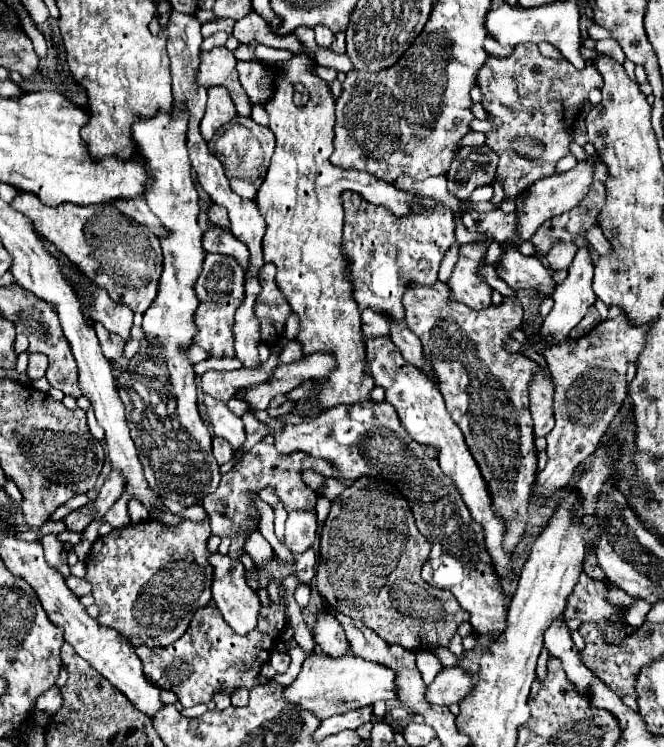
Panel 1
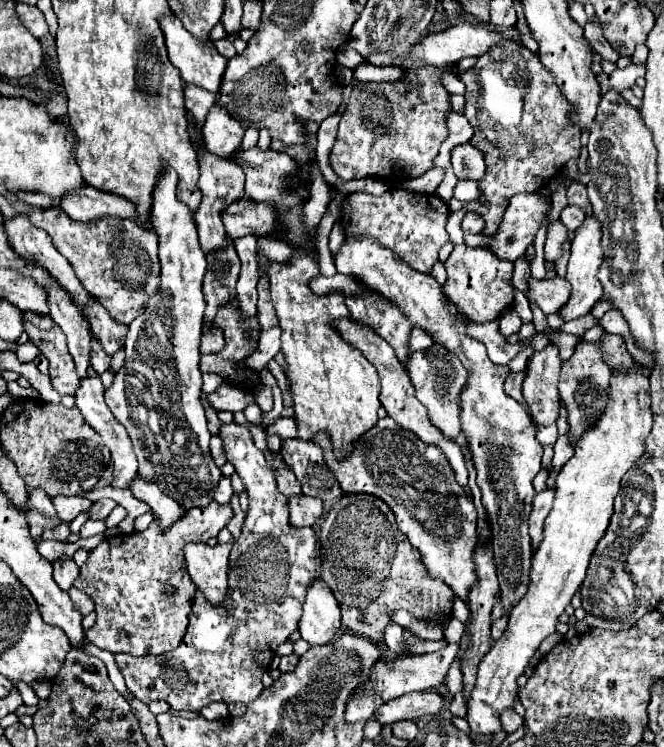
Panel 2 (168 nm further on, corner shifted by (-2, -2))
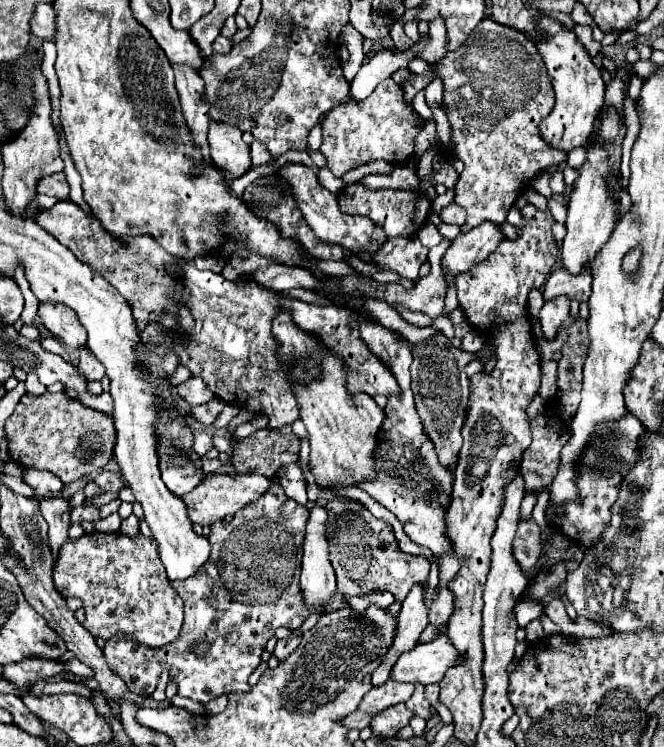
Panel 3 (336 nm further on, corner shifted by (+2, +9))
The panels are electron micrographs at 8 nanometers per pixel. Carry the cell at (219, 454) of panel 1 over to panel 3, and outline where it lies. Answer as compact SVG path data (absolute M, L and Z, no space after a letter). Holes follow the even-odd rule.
M199 432L193 436L193 450L199 454L199 456L205 456L209 450L211 450L211 436L207 432Z

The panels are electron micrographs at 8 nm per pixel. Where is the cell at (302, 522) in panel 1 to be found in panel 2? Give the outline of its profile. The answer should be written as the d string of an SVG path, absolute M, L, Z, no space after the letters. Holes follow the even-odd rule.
M301 495L289 499L291 527L311 527L323 515L323 503L319 499Z

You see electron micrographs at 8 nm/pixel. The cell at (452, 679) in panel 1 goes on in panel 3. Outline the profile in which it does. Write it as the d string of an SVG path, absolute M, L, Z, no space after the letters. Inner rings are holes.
M387 680L387 684L381 684L379 688L371 688L371 692L367 692L367 696L363 696L359 708L341 720L343 726L347 728L357 728L363 730L369 726L371 718L375 714L379 714L381 710L399 704L399 702L407 702L407 698L413 694L413 686L411 684L403 684L403 682L395 682L395 680Z

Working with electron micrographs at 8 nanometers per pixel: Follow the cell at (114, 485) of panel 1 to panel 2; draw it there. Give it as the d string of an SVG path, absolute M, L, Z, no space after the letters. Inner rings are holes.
M91 375L91 377L81 379L77 395L75 395L75 403L81 409L83 419L101 435L103 443L111 449L111 457L113 457L113 481L111 481L111 487L115 487L115 489L129 489L131 479L135 479L135 475L137 475L137 457L133 453L131 437L127 435L125 427L113 417L113 413L109 411L105 399L103 399L103 383L101 383L99 375Z

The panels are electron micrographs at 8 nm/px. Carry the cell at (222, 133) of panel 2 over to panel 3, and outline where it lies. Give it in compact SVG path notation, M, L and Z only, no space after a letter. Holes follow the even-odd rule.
M211 122L209 126L211 160L219 170L233 174L233 178L239 178L253 168L249 144L241 140L241 134L243 132L235 126L217 122Z

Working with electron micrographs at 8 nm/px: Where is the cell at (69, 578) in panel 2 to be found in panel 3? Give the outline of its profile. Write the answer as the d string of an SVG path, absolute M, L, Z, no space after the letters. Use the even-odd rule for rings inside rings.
M53 496L53 498L43 498L39 502L41 514L49 524L49 546L53 550L53 554L57 556L59 546L69 538L67 530L69 530L69 516L71 516L71 508L69 508L69 500L61 498L61 496Z

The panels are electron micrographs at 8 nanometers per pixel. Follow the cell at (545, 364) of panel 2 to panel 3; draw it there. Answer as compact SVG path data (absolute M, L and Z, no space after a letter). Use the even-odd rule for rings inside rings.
M557 296L555 300L547 300L541 308L541 330L551 340L555 330L569 316L569 300L565 296Z

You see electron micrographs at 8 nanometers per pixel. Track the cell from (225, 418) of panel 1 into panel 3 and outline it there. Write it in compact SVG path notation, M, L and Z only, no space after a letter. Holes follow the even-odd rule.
M273 482L271 488L269 488L257 502L251 502L247 508L239 510L229 524L225 524L225 522L215 522L215 524L211 524L211 532L209 532L209 536L207 536L207 540L209 540L209 544L211 544L211 556L209 556L207 564L203 564L203 568L199 570L199 576L193 576L193 578L187 578L187 580L179 580L179 582L171 582L171 586L175 588L175 592L177 592L177 594L183 598L183 602L185 602L185 622L183 622L183 628L181 628L179 638L177 638L175 642L171 642L171 644L165 644L163 648L147 648L147 646L143 646L143 644L135 644L135 640L131 640L131 636L113 636L111 640L107 640L107 644L105 644L105 648L103 648L103 656L105 656L107 664L109 664L109 668L113 668L113 672L119 674L119 676L125 680L125 684L129 686L129 692L135 694L135 696L151 694L151 692L155 690L155 686L157 686L159 674L165 672L165 670L167 670L169 676L177 682L177 686L179 686L179 696L191 698L191 700L195 700L195 702L199 702L199 704L207 704L209 700L213 700L213 698L217 698L217 696L221 696L221 694L225 694L225 692L249 692L251 686L249 686L247 680L249 680L249 676L253 674L253 670L259 666L259 662L261 662L261 652L265 650L267 640L269 640L269 638L275 634L275 630L281 628L281 626L297 630L297 628L307 620L307 616L311 614L311 612L307 612L307 604L303 604L303 596L299 596L299 564L301 564L301 556L303 556L303 540L305 540L305 524L307 524L307 518L309 518L309 510L307 510L305 506L301 506L301 504L295 504L295 500L291 500L291 498L283 492L283 488L281 488L277 482ZM121 638L127 638L127 640L129 640L131 644L135 644L137 648L117 648L117 642L119 642ZM193 642L209 642L207 656L197 658L197 656L189 654L187 648L189 648L189 644L193 644Z

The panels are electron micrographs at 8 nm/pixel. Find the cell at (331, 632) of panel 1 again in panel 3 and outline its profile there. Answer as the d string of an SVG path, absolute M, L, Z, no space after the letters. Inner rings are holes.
M313 506L305 530L303 570L301 570L301 592L311 612L323 612L329 606L331 594L337 588L335 572L329 562L325 522L327 522L325 508Z

